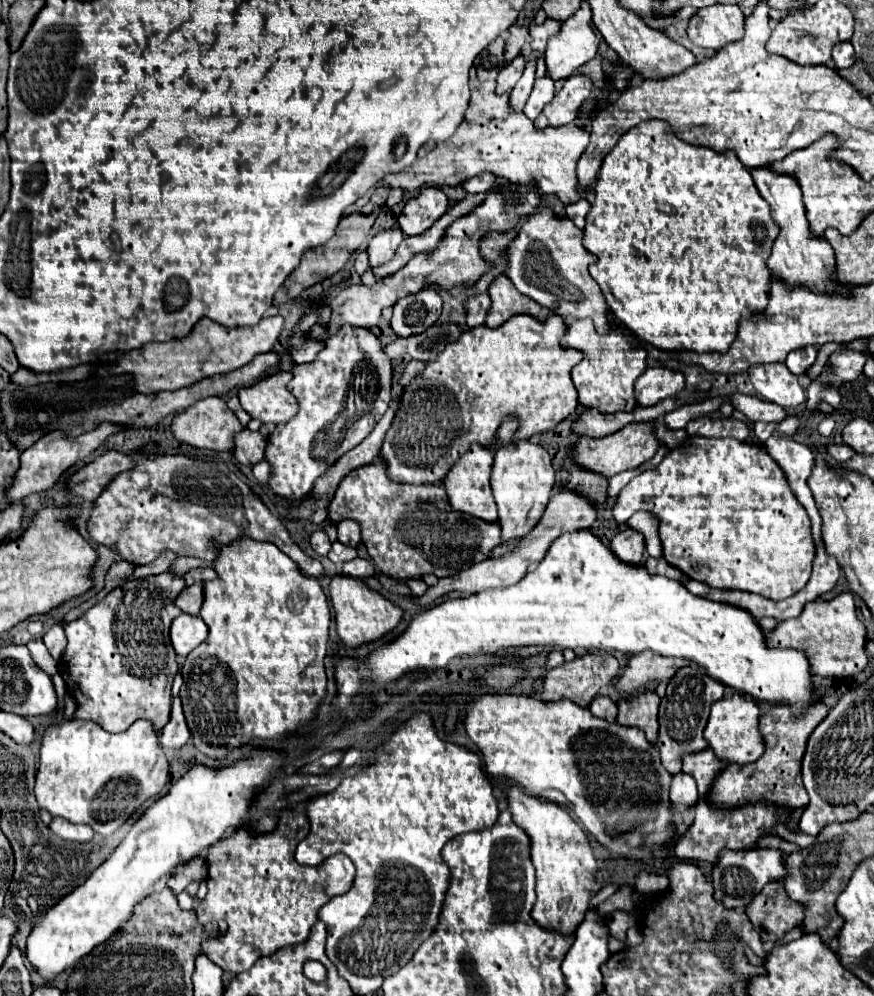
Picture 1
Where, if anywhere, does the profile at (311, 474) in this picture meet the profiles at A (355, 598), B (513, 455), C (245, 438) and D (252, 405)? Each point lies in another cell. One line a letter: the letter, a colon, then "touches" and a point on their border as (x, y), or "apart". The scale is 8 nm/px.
A: apart
B: apart
C: touches (265, 448)
D: touches (293, 397)

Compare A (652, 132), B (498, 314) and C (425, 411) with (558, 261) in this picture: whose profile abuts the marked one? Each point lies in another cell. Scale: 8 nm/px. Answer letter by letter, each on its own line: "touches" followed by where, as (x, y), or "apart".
A: touches (589, 272)
B: touches (525, 294)
C: touches (557, 314)

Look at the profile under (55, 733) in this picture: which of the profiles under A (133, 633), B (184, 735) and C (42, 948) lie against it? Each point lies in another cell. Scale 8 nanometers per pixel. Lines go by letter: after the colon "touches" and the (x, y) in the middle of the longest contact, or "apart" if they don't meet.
A: touches (120, 731)
B: touches (160, 744)
C: touches (161, 794)

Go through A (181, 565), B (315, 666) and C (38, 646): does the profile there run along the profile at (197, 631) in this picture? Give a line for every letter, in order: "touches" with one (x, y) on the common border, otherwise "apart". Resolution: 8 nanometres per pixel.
A: apart
B: touches (200, 643)
C: apart

